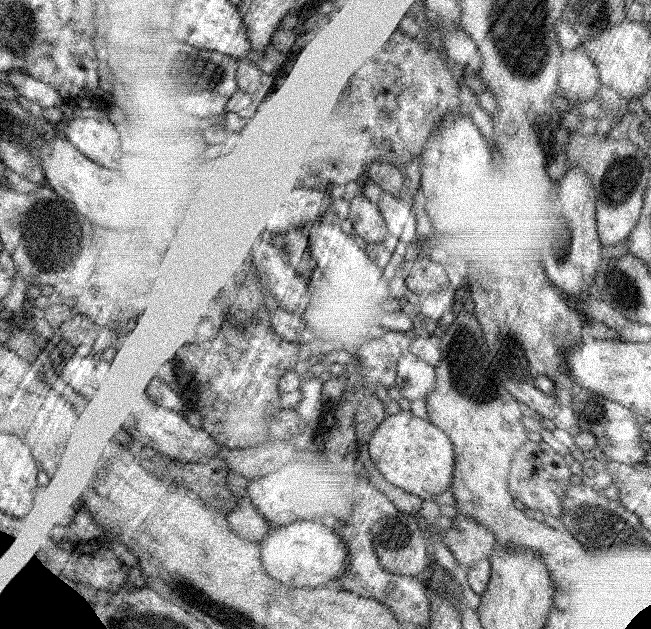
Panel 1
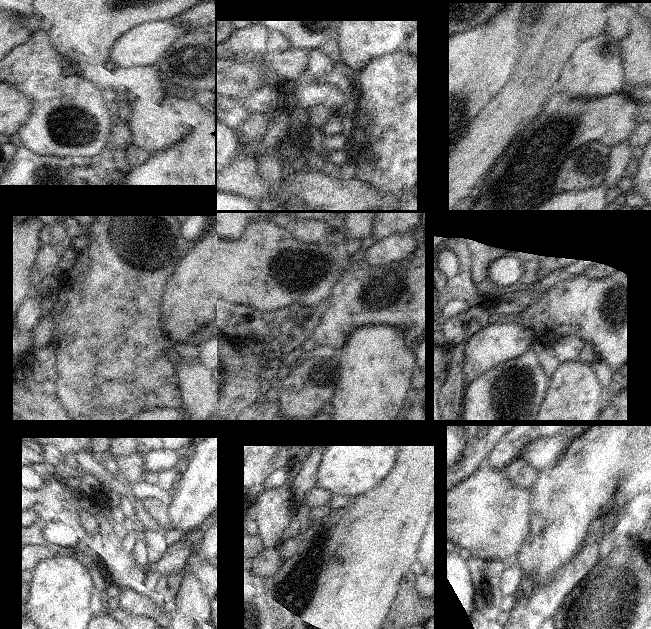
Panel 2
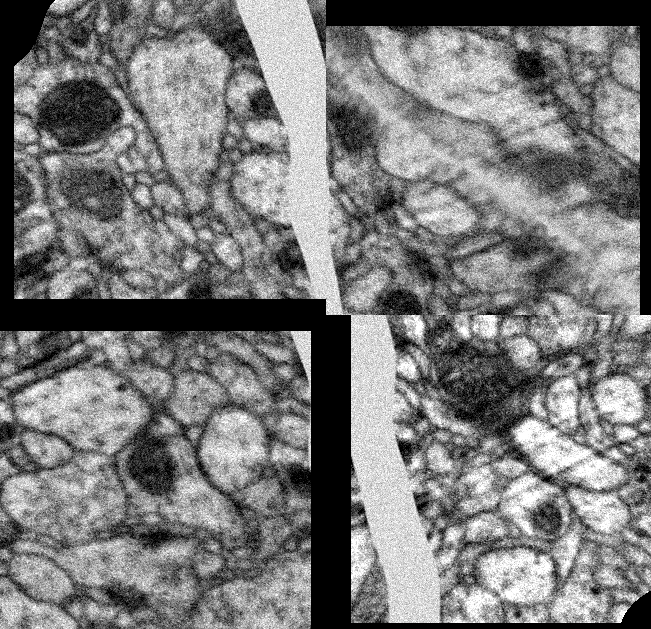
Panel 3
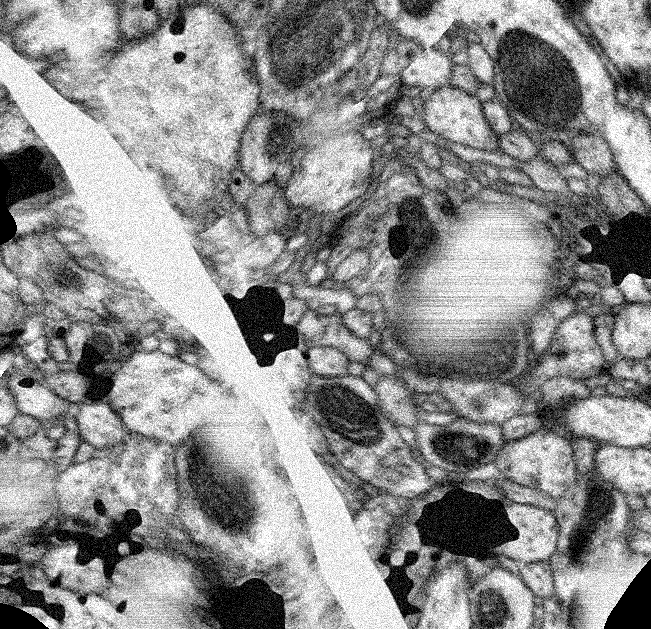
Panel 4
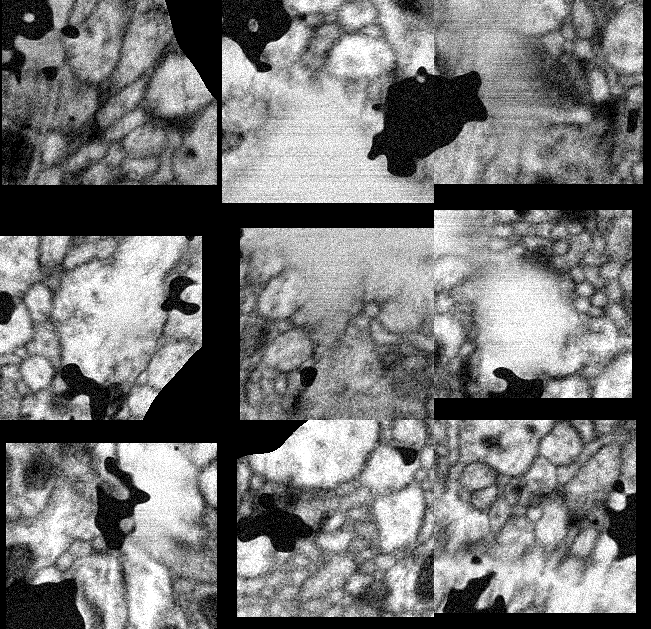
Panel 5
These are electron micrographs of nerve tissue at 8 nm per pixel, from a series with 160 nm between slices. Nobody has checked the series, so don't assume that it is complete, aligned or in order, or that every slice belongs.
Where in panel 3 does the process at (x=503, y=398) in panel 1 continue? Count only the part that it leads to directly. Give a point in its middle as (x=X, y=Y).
(x=180, y=86)

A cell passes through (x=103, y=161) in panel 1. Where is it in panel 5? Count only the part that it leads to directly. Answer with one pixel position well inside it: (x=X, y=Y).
(x=562, y=444)

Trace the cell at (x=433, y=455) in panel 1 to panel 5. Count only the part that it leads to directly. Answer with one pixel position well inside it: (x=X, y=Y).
(x=532, y=0)

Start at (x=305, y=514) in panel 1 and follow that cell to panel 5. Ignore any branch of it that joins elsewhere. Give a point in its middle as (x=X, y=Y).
(x=11, y=259)

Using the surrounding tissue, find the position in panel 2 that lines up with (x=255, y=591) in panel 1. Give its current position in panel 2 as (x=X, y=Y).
(x=546, y=58)

